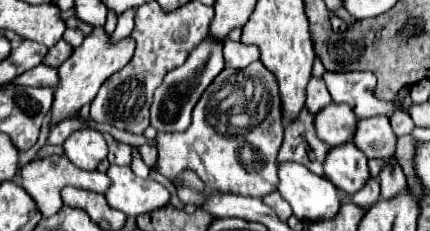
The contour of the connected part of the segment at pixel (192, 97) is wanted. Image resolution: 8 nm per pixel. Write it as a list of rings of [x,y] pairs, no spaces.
[[[203,41],[199,43],[187,57],[187,61],[169,71],[163,79],[163,85],[155,91],[155,99],[151,105],[151,125],[157,131],[185,131],[191,123],[191,111],[195,103],[199,101],[201,93],[207,89],[207,85],[221,73],[223,69],[223,43],[211,43]]]

